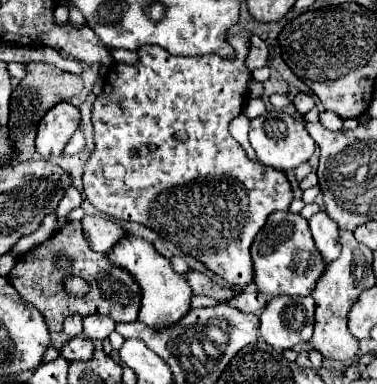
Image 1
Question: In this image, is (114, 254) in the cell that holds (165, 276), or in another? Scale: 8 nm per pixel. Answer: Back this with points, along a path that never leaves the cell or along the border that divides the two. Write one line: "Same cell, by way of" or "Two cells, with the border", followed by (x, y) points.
Same cell, by way of (165, 271), (137, 269)

